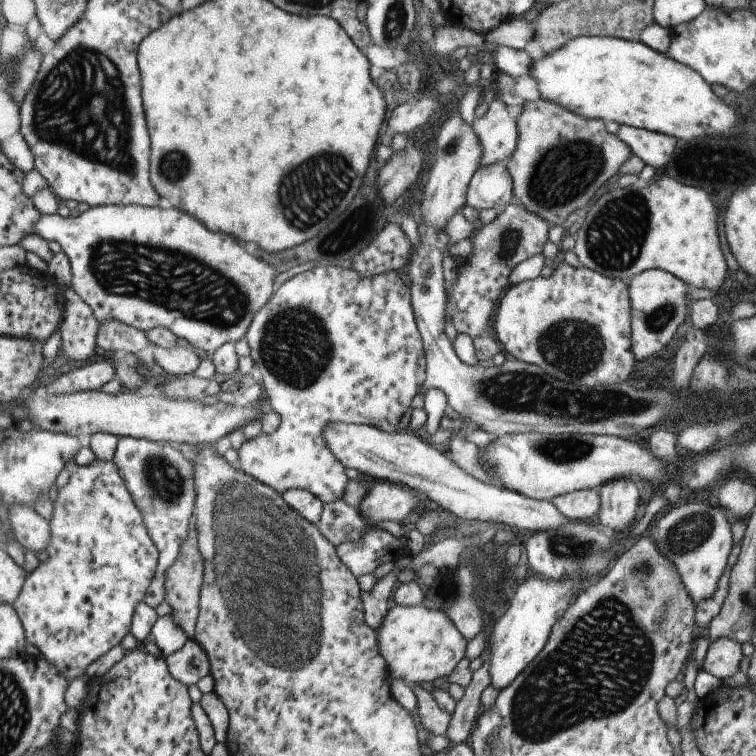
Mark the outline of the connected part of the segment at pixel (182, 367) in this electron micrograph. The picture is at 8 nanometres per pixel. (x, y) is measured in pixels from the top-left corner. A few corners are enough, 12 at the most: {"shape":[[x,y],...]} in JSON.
{"shape":[[153,346],[152,365],[184,378],[199,364],[193,346],[169,350]]}

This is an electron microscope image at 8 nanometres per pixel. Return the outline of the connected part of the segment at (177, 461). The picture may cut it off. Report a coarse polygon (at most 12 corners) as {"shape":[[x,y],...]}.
{"shape":[[118,438],[110,459],[139,507],[157,566],[142,600],[163,602],[187,538],[191,459],[175,443]]}

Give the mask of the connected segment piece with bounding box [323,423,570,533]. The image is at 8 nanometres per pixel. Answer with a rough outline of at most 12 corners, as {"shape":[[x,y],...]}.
{"shape":[[323,428],[345,467],[457,518],[539,532],[550,501],[483,483],[405,428]]}

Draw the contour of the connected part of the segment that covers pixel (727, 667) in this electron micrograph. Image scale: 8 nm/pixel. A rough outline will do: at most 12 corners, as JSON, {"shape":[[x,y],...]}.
{"shape":[[709,642],[700,670],[721,680],[737,672],[739,642]]}

